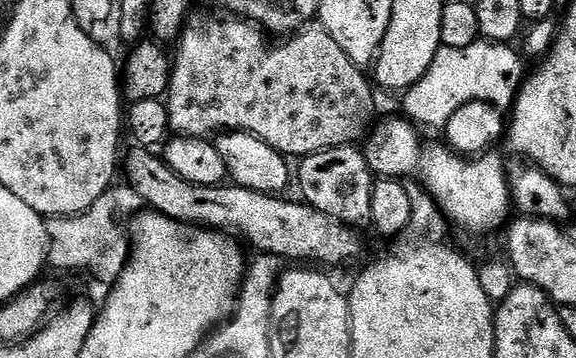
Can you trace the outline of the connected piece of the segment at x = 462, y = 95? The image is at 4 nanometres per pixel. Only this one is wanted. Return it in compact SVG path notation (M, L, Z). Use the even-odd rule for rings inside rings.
M478 40L467 48L447 48L441 46L431 60L431 68L410 90L404 91L401 102L404 117L422 131L444 131L447 120L455 116L463 104L490 102L498 110L505 112L517 100L527 69L521 63L522 55L513 51L512 45L504 42Z

